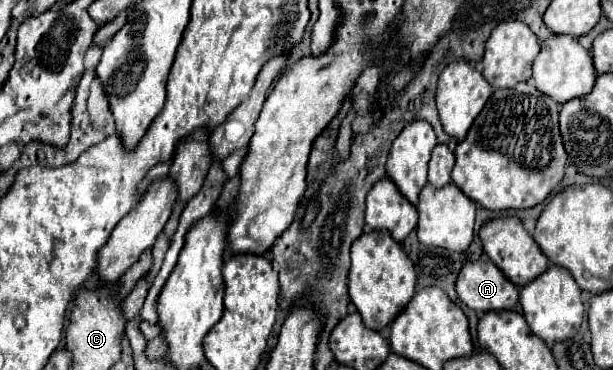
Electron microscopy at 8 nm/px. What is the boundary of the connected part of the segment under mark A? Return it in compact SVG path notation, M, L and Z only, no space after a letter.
M490 260L466 262L456 280L456 292L477 313L510 310L518 304L518 288Z

